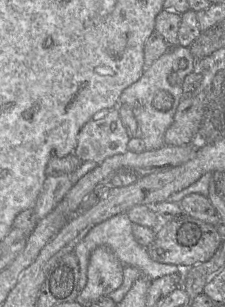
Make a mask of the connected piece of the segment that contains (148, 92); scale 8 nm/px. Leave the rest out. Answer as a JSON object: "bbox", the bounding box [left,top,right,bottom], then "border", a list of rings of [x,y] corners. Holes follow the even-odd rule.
{"bbox":[118,46,195,150],"border":[[[174,46],[174,48],[167,53],[157,58],[150,66],[147,66],[142,76],[121,93],[118,105],[129,105],[132,108],[133,114],[138,124],[138,135],[144,144],[146,150],[156,150],[165,145],[164,135],[166,130],[170,127],[174,120],[174,114],[179,105],[180,100],[184,97],[182,90],[182,83],[184,78],[194,71],[195,59],[192,56],[189,47]],[[184,59],[187,61],[187,66],[180,69],[178,62]],[[175,72],[178,76],[178,82],[175,86],[168,81],[168,75]],[[159,90],[167,91],[172,97],[172,107],[167,111],[160,111],[154,108],[152,102],[155,94]]]}

